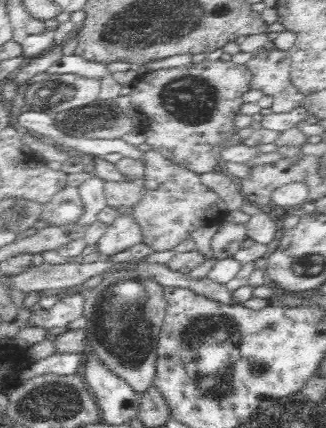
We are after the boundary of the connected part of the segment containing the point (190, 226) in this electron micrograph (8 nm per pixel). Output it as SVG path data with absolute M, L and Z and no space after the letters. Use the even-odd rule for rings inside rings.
M153 149L145 151L145 178L147 190L140 200L131 206L131 216L142 230L142 242L153 252L171 250L191 236L191 232L201 226L215 226L225 221L227 205L213 190L199 182L199 176L185 167L175 166L165 160L160 152ZM215 212L215 214L209 214Z

